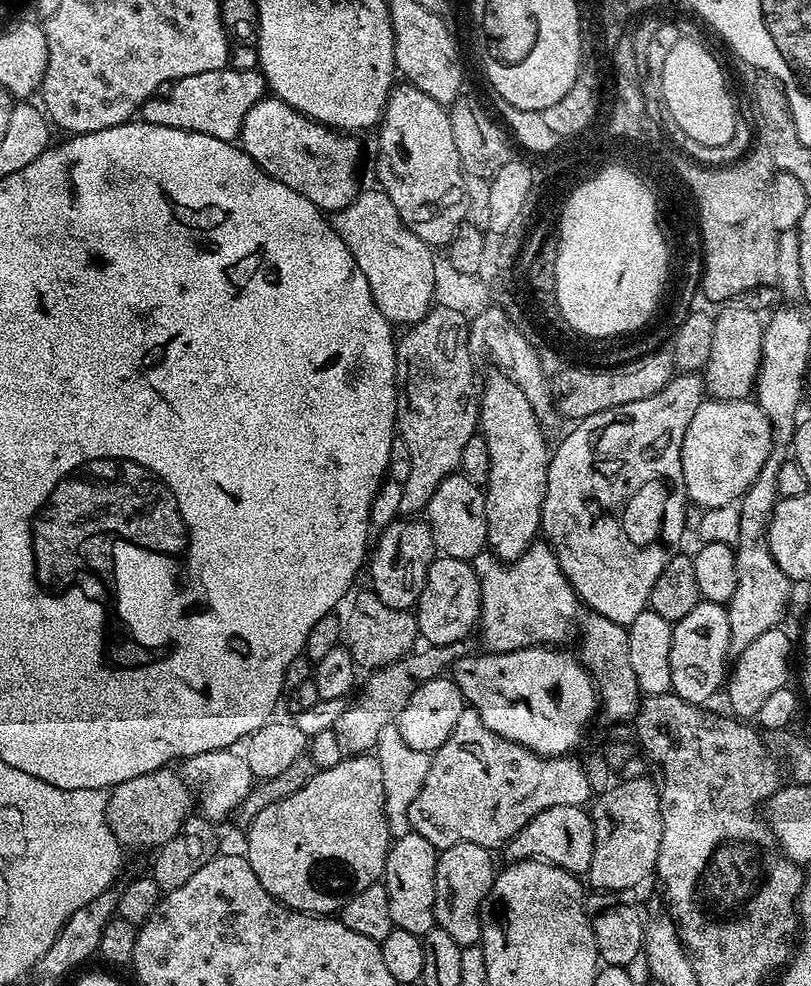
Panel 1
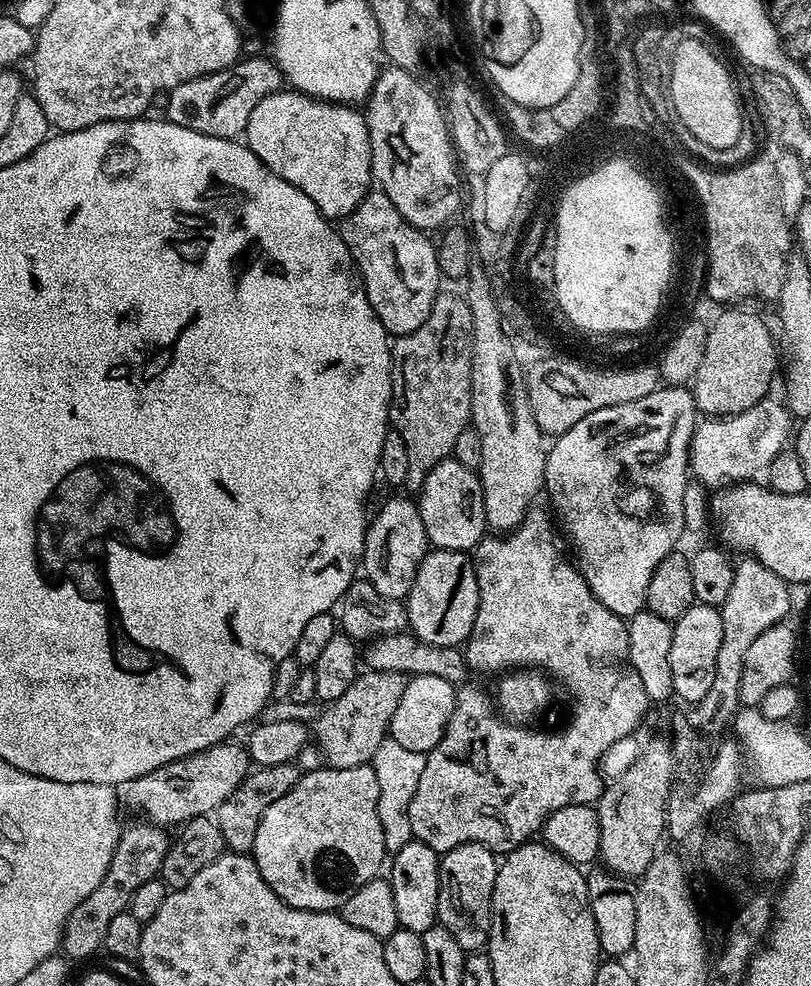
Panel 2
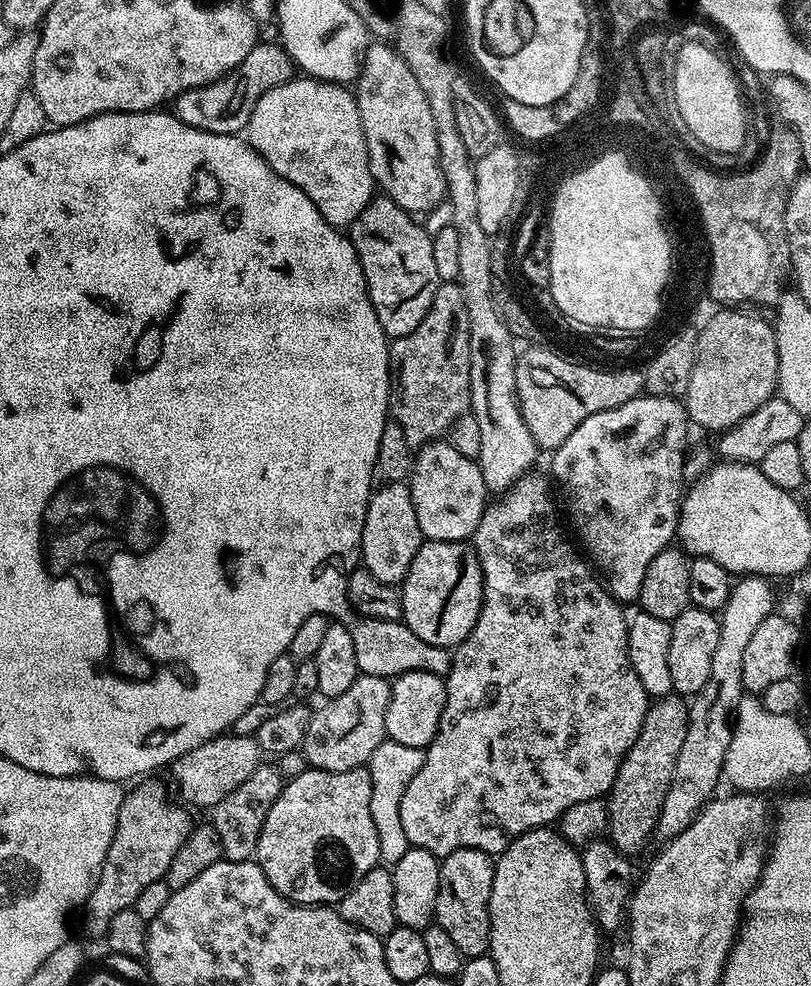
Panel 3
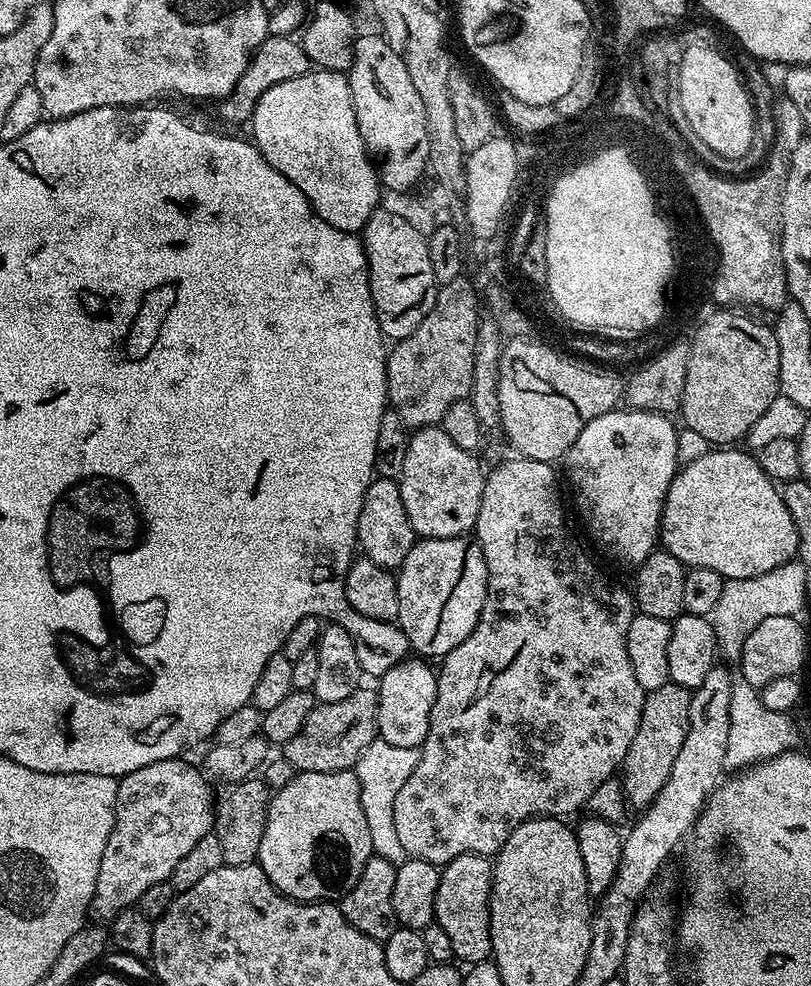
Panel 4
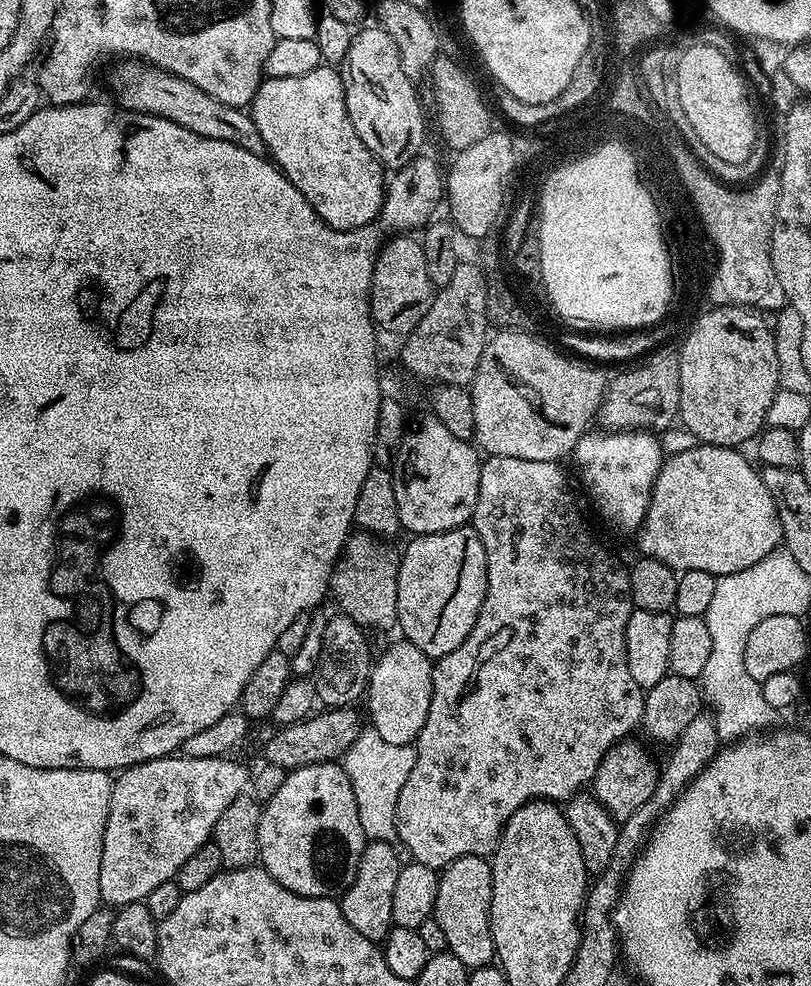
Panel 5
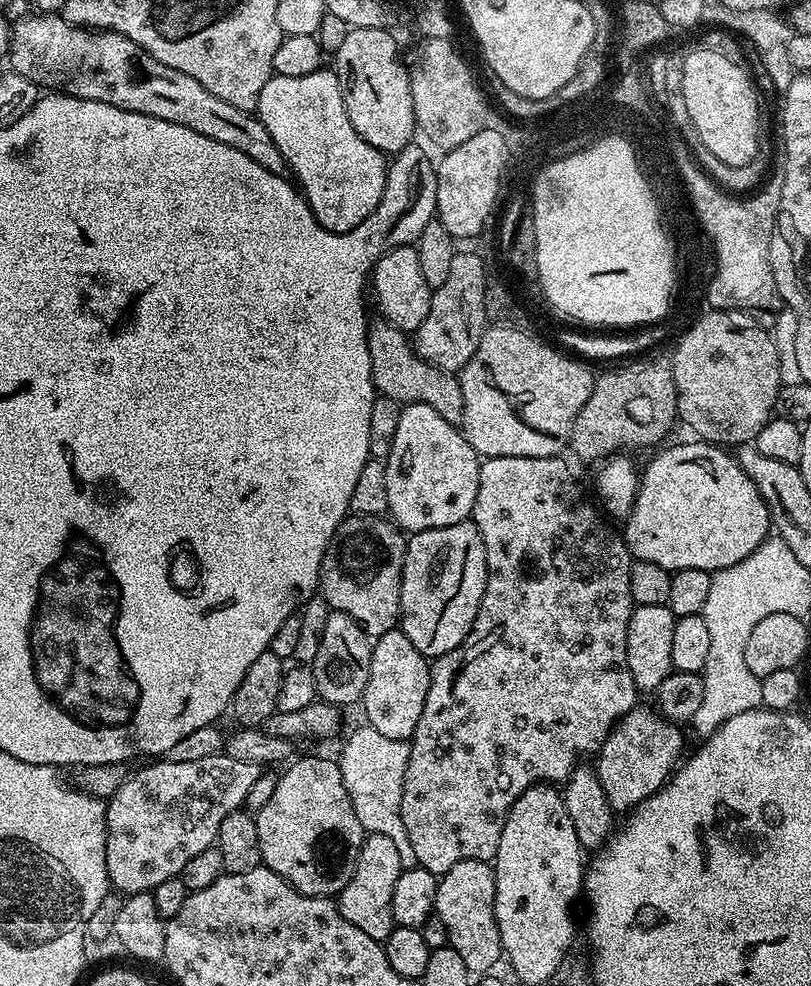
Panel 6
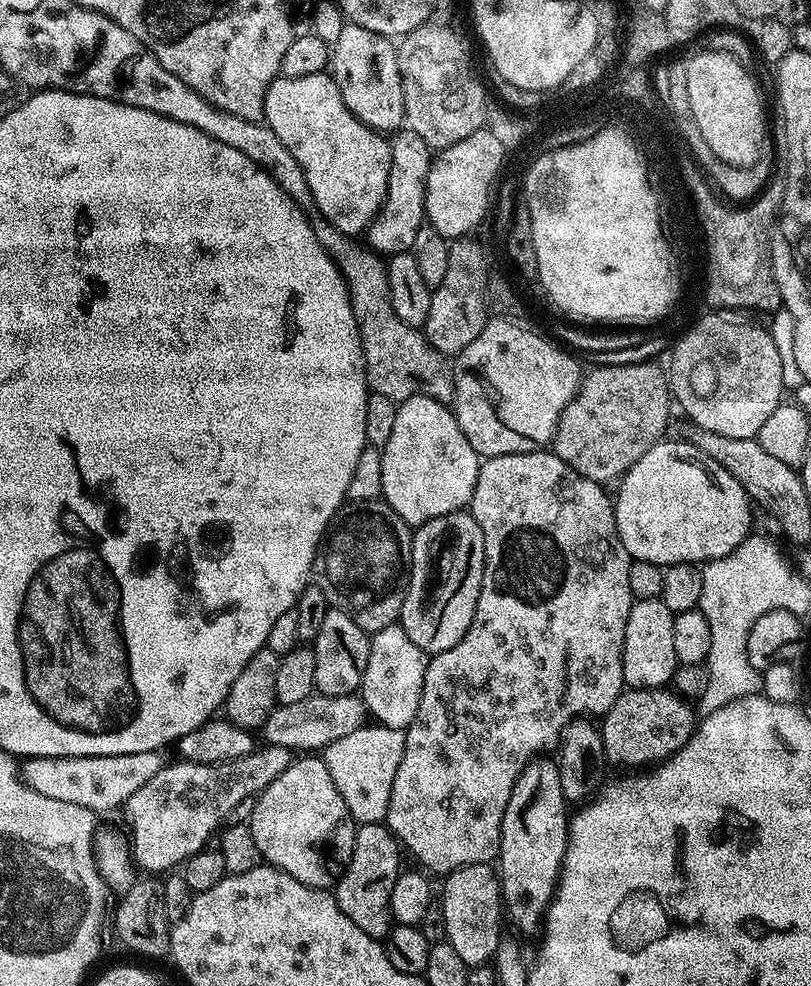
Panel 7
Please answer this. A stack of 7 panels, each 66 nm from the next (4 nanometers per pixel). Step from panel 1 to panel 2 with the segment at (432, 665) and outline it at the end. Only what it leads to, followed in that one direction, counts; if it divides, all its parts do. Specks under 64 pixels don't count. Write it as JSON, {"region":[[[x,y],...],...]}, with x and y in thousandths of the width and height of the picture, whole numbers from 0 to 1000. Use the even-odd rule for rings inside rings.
{"region":[[[483,675],[464,677],[460,682],[449,680],[422,708],[408,711],[396,721],[387,733],[387,754],[403,778],[430,779],[457,772],[469,754],[480,745],[478,737],[486,720],[491,720],[491,708],[496,708],[496,700],[501,700],[503,692],[504,687]]]}

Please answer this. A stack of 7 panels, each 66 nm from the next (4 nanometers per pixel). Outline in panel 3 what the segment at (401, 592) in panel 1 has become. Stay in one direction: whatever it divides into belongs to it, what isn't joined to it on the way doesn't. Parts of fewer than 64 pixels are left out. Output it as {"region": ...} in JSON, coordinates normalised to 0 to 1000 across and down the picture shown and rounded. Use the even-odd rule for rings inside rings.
{"region":[[[498,489],[470,490],[454,507],[444,551],[448,579],[461,582],[466,590],[492,594],[497,592],[506,570],[510,570],[510,562],[515,562],[522,551],[524,547],[515,533],[515,521],[510,521],[507,494]]]}

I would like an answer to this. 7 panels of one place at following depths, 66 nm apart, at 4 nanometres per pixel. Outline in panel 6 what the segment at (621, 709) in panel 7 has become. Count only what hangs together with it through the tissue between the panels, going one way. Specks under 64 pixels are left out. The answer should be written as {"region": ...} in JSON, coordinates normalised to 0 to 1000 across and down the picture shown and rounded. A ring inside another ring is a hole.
{"region":[[[804,716],[800,718],[782,717],[755,735],[752,744],[745,749],[734,768],[732,778],[737,785],[737,793],[742,793],[742,801],[747,805],[750,816],[753,817],[756,825],[773,825],[797,809],[805,807],[818,795],[824,794],[825,787],[841,771],[838,762],[843,759],[843,746],[838,743],[838,738],[837,733],[824,730]]]}

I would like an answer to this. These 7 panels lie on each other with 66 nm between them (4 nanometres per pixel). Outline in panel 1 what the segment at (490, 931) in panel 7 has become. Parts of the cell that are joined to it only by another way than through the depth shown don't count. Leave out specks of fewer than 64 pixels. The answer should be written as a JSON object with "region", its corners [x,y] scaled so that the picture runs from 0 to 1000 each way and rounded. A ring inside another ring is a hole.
{"region":[[[565,854],[565,858],[549,860],[538,869],[538,940],[550,943],[550,947],[568,959],[592,956],[592,926],[613,886],[613,881],[607,880],[607,868],[603,861],[584,854]]]}

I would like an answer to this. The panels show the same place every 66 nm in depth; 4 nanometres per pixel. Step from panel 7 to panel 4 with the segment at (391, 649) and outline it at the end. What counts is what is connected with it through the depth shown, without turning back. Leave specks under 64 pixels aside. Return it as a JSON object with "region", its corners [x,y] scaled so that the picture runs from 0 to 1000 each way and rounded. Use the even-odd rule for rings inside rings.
{"region":[[[504,667],[467,687],[464,737],[467,749],[481,753],[481,757],[517,759],[530,740],[530,724],[538,711],[538,682],[528,673],[531,672],[518,667]]]}

